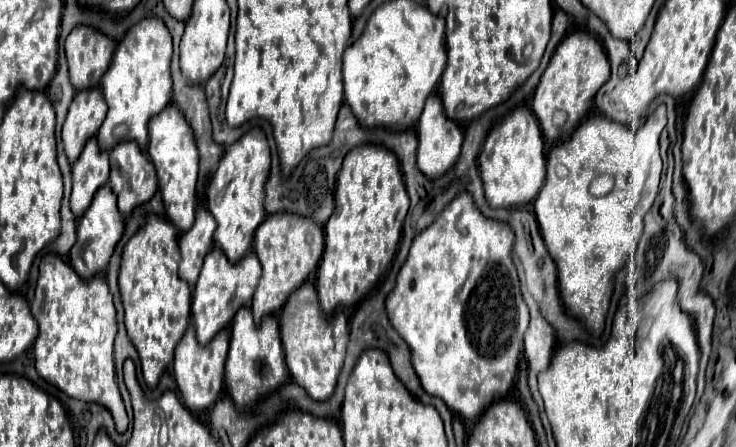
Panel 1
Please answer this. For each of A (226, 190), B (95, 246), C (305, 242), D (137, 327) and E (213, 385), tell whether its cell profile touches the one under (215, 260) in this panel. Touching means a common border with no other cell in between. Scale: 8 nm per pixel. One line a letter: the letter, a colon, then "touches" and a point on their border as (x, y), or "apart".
A: touches (227, 257)
B: apart
C: touches (259, 276)
D: touches (190, 306)
E: touches (208, 341)

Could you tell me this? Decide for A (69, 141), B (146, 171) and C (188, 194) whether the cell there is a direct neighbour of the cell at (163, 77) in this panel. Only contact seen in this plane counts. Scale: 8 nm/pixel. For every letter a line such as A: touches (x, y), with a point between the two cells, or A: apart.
A: touches (106, 110)
B: touches (132, 142)
C: touches (149, 122)

